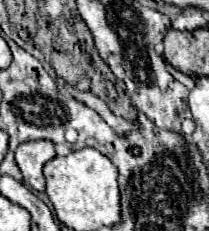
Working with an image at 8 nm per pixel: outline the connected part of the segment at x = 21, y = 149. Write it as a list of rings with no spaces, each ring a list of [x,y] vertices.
[[[34,140],[34,142],[26,142],[20,144],[16,150],[16,162],[18,168],[24,176],[24,180],[38,192],[44,192],[46,188],[46,180],[42,174],[42,168],[48,160],[52,160],[56,156],[54,144],[48,140]]]

